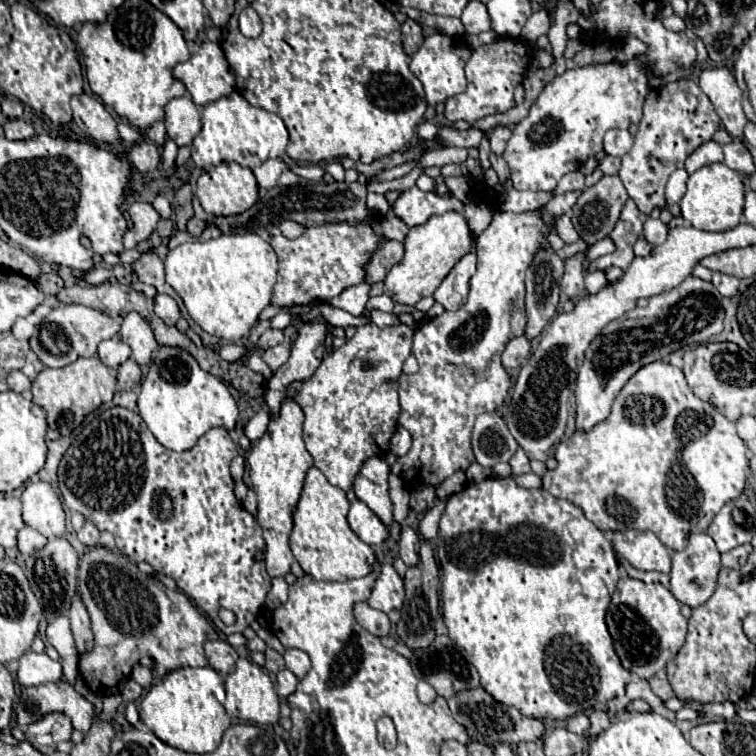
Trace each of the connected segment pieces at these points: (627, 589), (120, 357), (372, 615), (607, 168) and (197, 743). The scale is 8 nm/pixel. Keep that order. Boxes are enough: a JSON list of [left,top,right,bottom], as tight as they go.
[[606,578,688,680],[98,338,130,370],[354,602,390,636],[600,156,620,174],[140,666,230,754]]

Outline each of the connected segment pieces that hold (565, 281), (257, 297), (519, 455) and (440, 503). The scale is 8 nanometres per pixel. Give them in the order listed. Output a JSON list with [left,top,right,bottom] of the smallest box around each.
[[560,252,586,300],[166,234,278,342],[510,450,530,476],[418,498,448,540]]

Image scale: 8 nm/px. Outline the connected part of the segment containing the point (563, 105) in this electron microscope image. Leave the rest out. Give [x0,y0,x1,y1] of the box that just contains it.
[502,58,650,190]

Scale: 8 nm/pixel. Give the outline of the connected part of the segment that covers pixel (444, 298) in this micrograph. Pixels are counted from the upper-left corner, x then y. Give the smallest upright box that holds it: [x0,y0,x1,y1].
[434,250,476,310]

